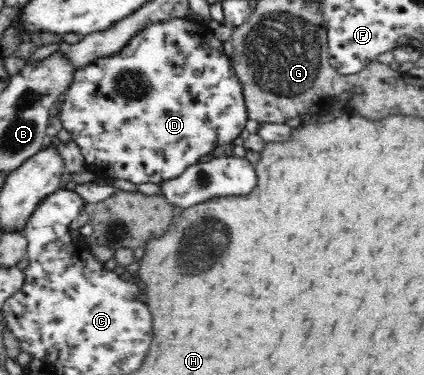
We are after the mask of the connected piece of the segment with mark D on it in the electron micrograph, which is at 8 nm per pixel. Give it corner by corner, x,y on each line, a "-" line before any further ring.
175,18
146,25
128,39
122,50
78,68
67,92
68,95
61,111
62,125
71,134
72,140
76,142
76,147
84,156
85,168
94,173
95,178
98,179
110,177
118,180
130,180
136,185
148,184
148,182
160,185
166,180
180,176
189,166
200,163
202,157
211,154
217,148
233,145
237,138
241,138
240,135
247,129
249,121
243,87
233,69
231,58
224,51
223,41
218,39
204,22
192,21
188,18

